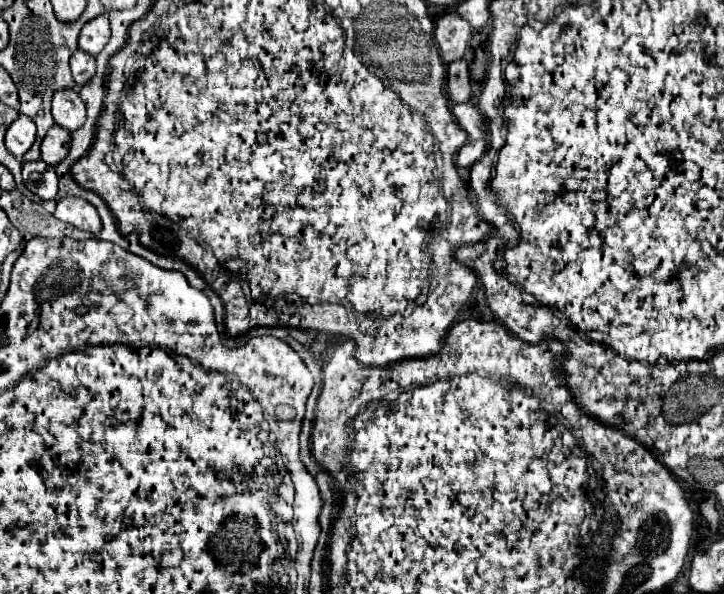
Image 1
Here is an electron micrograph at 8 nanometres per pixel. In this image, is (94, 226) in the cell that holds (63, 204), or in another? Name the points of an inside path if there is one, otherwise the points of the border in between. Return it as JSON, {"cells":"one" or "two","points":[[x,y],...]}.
{"cells":"one","points":[[74,206],[91,219]]}

